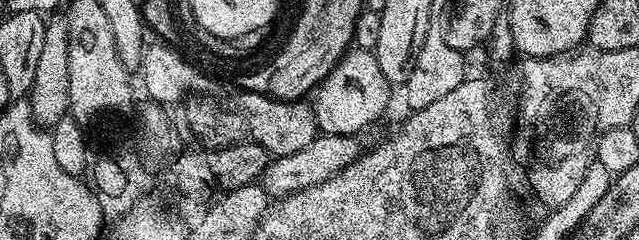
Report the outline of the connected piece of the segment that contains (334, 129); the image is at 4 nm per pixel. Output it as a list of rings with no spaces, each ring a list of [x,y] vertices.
[[[358,49],[348,50],[332,71],[319,84],[313,95],[315,116],[319,130],[325,135],[358,136],[362,127],[375,123],[383,115],[391,99],[392,88],[374,54]]]

